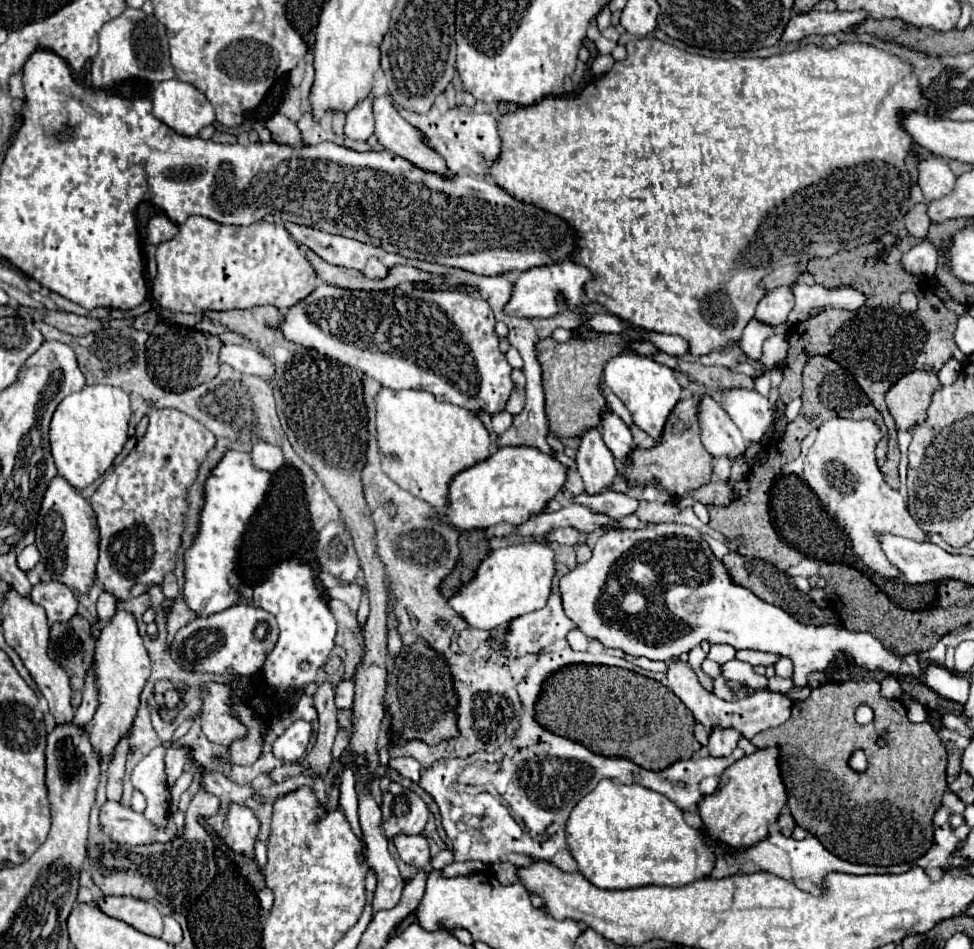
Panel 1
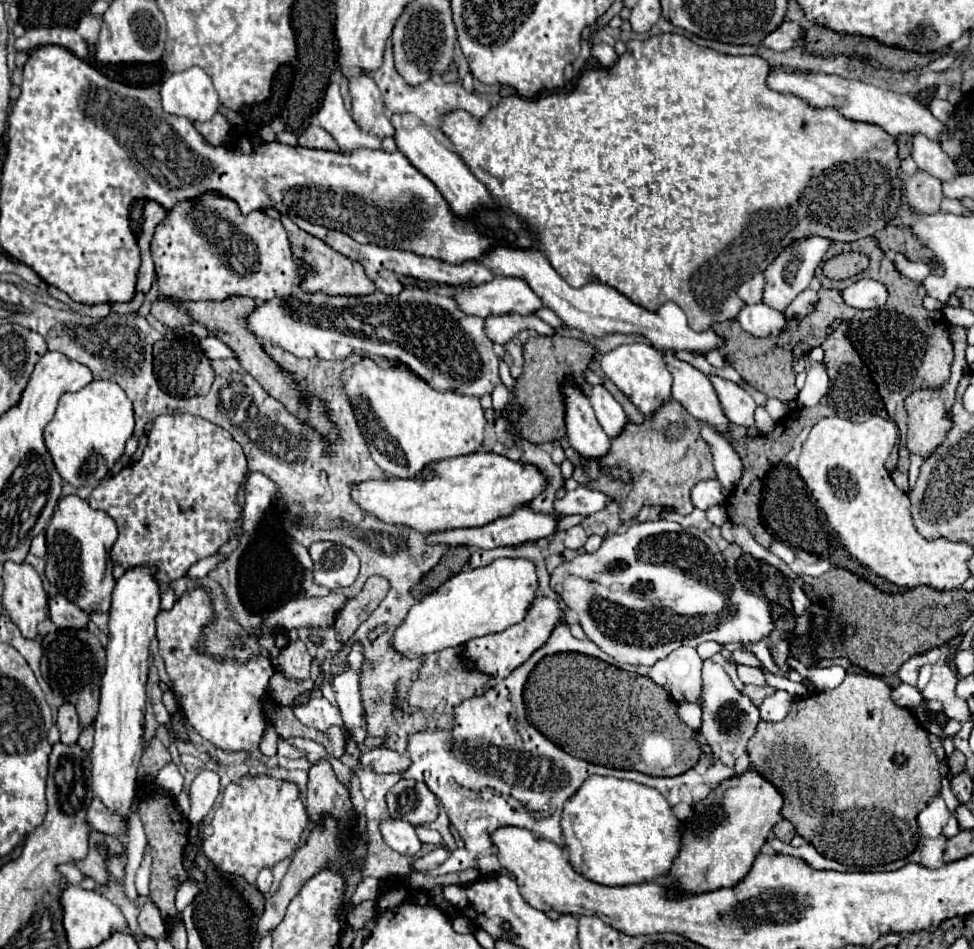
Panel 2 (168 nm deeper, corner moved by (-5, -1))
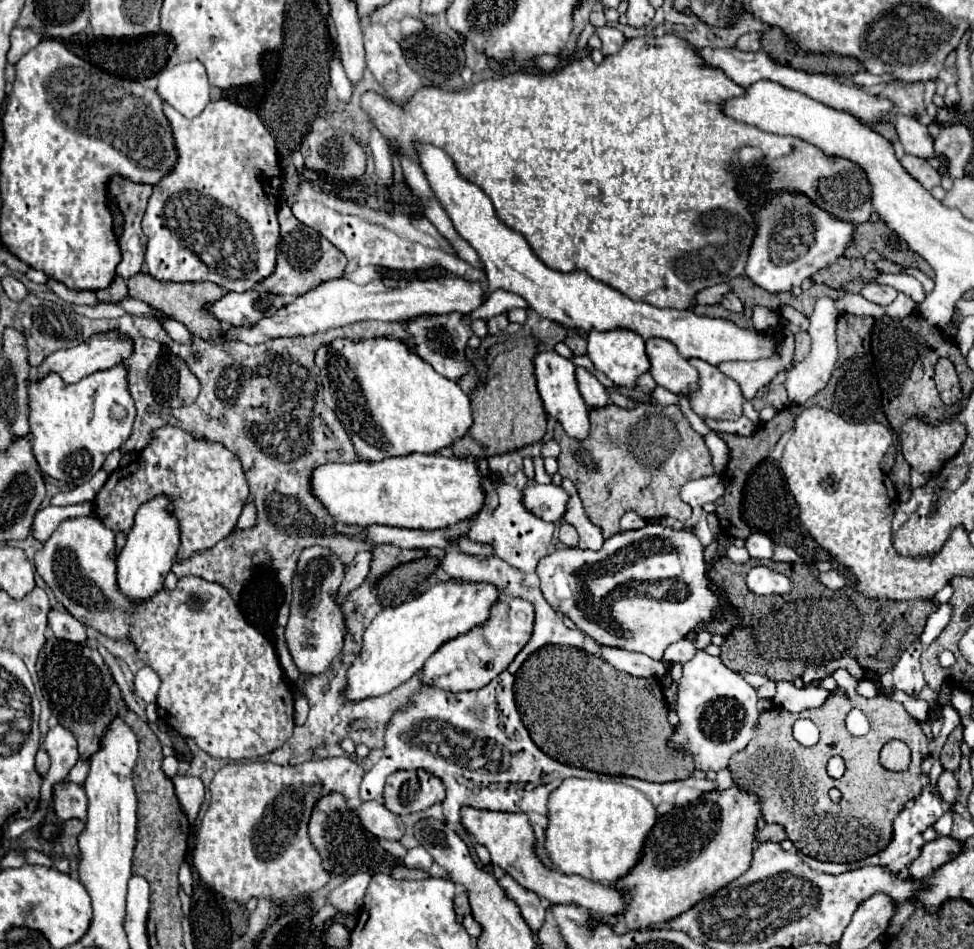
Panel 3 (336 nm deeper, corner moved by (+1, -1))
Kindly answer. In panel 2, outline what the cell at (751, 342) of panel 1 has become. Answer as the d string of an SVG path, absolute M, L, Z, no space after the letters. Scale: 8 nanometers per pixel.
M754 303L754 305L744 305L736 317L742 325L744 331L752 333L754 337L768 337L768 335L778 335L786 327L786 317L784 313L770 309L764 303Z

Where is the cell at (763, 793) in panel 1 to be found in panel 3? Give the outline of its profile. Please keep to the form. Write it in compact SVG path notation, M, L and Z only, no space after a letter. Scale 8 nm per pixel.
M736 785L724 791L716 789L704 793L700 799L684 807L674 807L670 813L662 815L646 839L642 861L624 879L616 881L616 889L624 887L630 897L628 897L628 909L622 915L618 915L618 921L612 925L612 929L616 933L626 933L632 929L658 927L678 917L680 913L688 911L700 899L712 895L730 881L738 879L742 873L746 873L752 863L752 843L756 833L756 821L760 817L762 817L760 795L744 791Z

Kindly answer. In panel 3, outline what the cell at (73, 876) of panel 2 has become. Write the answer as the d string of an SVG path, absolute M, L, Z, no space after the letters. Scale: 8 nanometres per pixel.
M28 849L28 851L24 851L24 855L26 855L26 861L32 863L32 865L42 865L42 867L52 867L54 865L54 861L48 855L44 855L44 853Z

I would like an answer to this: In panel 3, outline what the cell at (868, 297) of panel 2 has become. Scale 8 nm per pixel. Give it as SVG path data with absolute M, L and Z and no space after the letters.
M868 283L868 285L864 285L864 289L860 291L860 295L862 295L864 299L876 303L876 305L890 305L890 303L896 299L898 291L892 289L892 287L888 287L888 285Z

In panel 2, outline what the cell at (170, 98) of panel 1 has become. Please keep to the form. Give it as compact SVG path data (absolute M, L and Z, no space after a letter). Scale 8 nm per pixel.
M190 67L164 81L162 105L172 115L188 117L190 121L210 121L220 103L208 73L200 67Z

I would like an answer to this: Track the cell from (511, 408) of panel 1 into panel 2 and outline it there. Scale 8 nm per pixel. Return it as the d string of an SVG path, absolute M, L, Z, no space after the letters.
M510 339L508 343L504 343L504 349L506 349L504 361L506 361L506 365L510 367L512 377L516 379L516 377L520 377L520 373L522 373L522 363L524 363L524 359L522 359L522 345L518 345L516 339Z

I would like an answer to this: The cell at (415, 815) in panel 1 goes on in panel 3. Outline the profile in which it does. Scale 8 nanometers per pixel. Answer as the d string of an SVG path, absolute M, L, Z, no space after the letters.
M396 771L384 787L384 805L396 815L424 811L444 799L444 785L424 771Z

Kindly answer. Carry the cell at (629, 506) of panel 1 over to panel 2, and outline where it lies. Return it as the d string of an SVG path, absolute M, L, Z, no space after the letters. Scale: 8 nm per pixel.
M578 485L574 491L566 491L562 499L554 499L554 511L558 517L566 515L590 515L606 507L606 495Z

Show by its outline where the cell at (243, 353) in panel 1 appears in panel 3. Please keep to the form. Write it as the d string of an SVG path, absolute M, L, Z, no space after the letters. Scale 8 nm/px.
M166 319L164 329L166 329L166 333L168 333L174 341L178 341L178 343L182 343L182 345L192 345L192 333L190 333L182 323L178 323L178 321L174 321L174 319Z

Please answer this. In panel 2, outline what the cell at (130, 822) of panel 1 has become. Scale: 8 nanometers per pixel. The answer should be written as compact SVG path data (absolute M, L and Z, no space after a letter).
M94 797L94 801L90 803L90 809L86 813L86 823L92 829L96 829L100 833L106 833L106 835L120 835L122 837L124 831L126 831L124 821L116 815L110 815L106 811L106 807L102 805L102 801L98 801L98 797Z

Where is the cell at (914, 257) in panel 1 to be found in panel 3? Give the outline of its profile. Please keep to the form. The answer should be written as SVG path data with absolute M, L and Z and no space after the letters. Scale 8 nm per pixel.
M888 259L878 261L876 267L878 267L880 273L904 273L904 271L908 269L906 265L898 265L898 263L892 263L892 261L888 261Z

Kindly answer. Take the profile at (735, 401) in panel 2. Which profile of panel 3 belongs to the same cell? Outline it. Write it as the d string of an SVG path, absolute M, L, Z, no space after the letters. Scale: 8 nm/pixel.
M692 359L690 363L700 373L700 389L690 395L692 409L700 417L736 421L742 415L742 391L738 383L706 361Z

